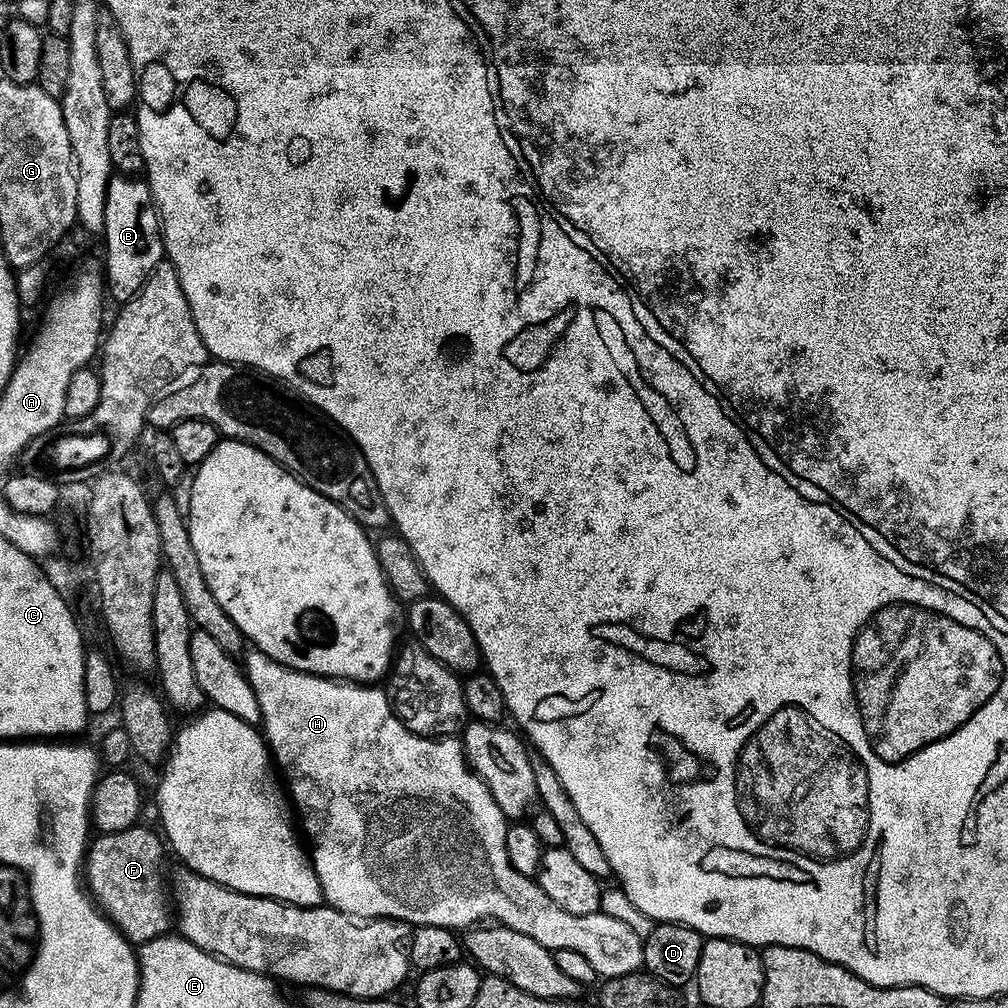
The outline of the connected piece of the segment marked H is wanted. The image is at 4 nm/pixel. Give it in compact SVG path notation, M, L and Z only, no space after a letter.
M248 650L243 653L243 656L244 674L248 677L250 686L258 698L262 735L267 741L275 767L282 773L283 783L290 793L290 800L294 805L294 812L302 832L304 827L303 835L306 840L308 835L310 859L318 874L320 894L327 907L336 908L343 916L359 918L364 922L378 919L399 920L409 926L429 924L453 930L464 930L481 922L505 924L510 926L510 930L518 930L518 934L527 934L529 938L534 938L534 942L547 948L578 950L578 954L582 954L582 958L586 958L586 962L594 966L597 977L625 976L631 972L641 971L644 963L644 941L638 934L634 934L634 930L630 930L630 926L625 926L623 922L618 922L618 918L610 918L601 911L594 914L570 914L562 910L558 902L550 902L550 898L541 890L533 877L518 874L518 870L510 866L510 858L506 858L506 830L510 821L502 814L502 810L498 810L498 802L494 802L490 790L486 790L480 777L468 767L459 739L440 741L415 736L392 713L393 705L383 687L373 686L368 682L341 682L327 676L312 676L309 672L299 672L278 663L265 652Z

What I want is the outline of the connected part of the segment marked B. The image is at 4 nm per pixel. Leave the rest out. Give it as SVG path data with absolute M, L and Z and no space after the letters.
M113 175L106 186L104 211L104 260L102 271L106 292L119 302L134 299L142 290L148 275L165 259L164 233L160 226L160 213L152 200L148 181L135 176Z

